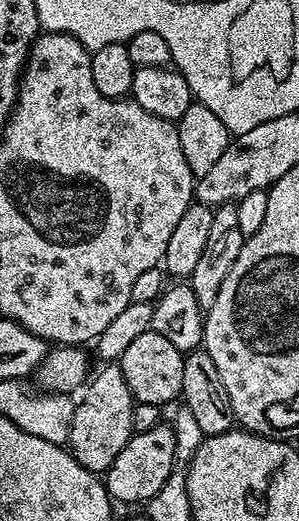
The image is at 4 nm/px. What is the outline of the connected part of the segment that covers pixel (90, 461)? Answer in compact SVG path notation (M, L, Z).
M107 363L102 366L104 369L99 374L92 376L86 382L82 390L83 398L78 398L75 410L73 411L73 427L69 427L69 439L67 445L69 451L89 472L96 475L106 474L107 468L121 455L125 443L129 443L132 437L131 424L133 423L133 407L137 403L129 391L129 383L125 383L125 375L117 363Z

